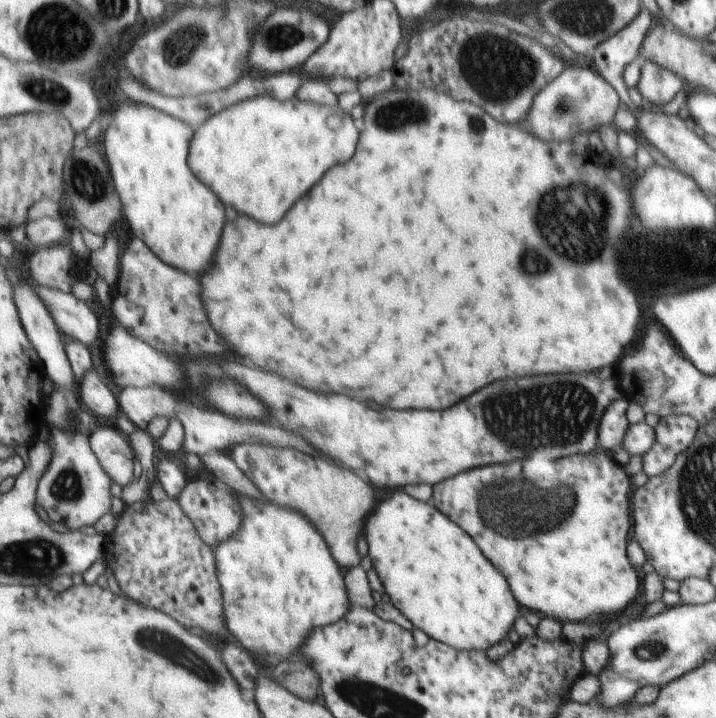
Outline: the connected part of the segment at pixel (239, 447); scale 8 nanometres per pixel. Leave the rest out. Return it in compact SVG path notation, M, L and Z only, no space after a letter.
M263 443L236 444L231 458L269 501L309 519L325 536L333 548L333 556L337 556L345 568L359 564L355 538L359 534L363 516L367 516L373 508L373 492L367 482L359 480L353 472L329 462L327 458L301 452L298 445L293 444L285 447Z

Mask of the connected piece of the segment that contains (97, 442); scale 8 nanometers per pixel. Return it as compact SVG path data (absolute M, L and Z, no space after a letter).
M99 427L92 434L92 448L112 480L122 488L130 486L135 470L135 453L125 436L115 428Z

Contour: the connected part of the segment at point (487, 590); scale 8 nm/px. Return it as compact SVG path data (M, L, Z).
M393 492L389 498L377 502L377 508L373 508L373 512L365 518L363 536L367 542L367 556L381 580L385 594L389 596L389 602L429 639L457 650L481 648L486 652L511 628L517 616L517 604L507 588L505 578L491 568L491 564L483 558L463 530L459 530L429 504L417 502L405 492Z

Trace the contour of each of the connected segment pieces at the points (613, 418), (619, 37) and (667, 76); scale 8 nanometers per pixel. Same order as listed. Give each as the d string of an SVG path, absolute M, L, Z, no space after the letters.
M613 400L609 408L601 414L601 424L597 428L597 442L601 444L601 450L616 451L621 448L622 438L625 434L628 420L625 416L627 400Z
M640 6L638 13L613 36L603 39L587 63L615 90L619 100L632 106L627 89L621 79L623 67L639 57L638 50L651 26L651 15Z
M641 60L639 65L640 74L635 88L642 100L656 105L669 102L681 86L676 74L653 61Z

